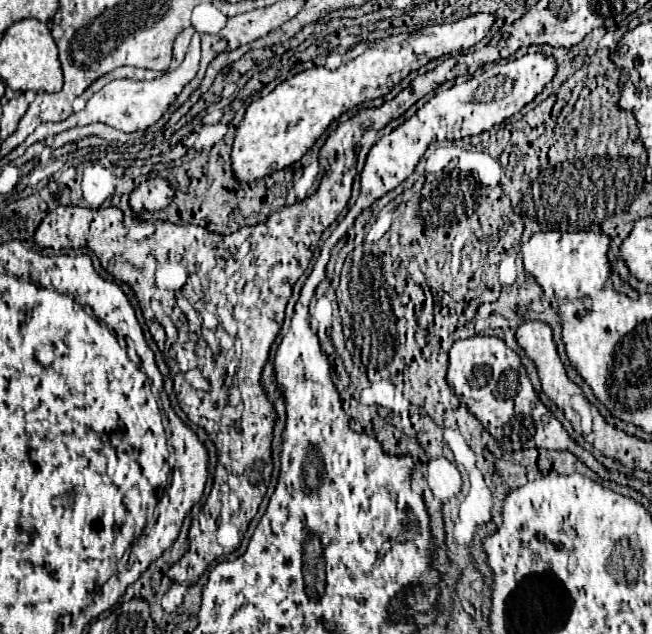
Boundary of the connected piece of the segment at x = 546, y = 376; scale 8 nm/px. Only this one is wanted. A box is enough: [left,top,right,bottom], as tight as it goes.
[515,321,581,431]

